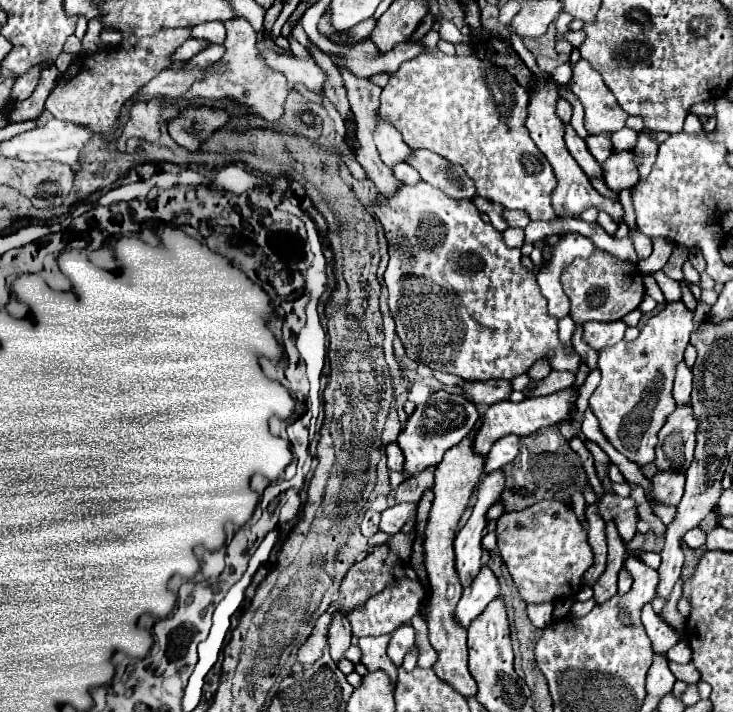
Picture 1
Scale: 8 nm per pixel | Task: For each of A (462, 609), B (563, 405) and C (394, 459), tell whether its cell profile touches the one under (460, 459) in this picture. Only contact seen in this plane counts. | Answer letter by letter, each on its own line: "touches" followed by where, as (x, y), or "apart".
A: touches (455, 610)
B: touches (475, 438)
C: apart

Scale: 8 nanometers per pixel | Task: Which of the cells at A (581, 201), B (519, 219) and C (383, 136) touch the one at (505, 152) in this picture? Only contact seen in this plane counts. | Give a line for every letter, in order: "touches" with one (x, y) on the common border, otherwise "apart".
A: touches (543, 155)
B: touches (520, 210)
C: touches (397, 129)

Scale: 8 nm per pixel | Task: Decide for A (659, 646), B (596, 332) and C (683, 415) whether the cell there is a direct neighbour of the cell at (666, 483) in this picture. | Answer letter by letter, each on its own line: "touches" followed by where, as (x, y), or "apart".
A: apart
B: apart
C: touches (671, 471)

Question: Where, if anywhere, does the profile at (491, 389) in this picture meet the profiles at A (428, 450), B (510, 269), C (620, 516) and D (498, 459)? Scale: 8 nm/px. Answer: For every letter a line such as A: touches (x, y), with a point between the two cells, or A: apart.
A: touches (468, 399)
B: touches (490, 379)
C: apart
D: apart

